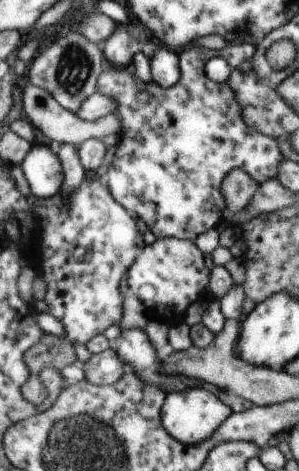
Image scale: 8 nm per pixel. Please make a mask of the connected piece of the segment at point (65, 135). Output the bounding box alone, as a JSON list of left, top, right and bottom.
[22,81,121,146]

